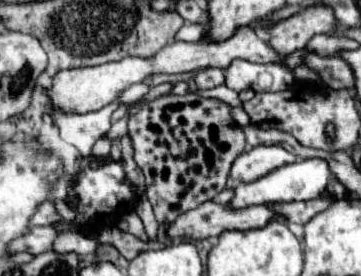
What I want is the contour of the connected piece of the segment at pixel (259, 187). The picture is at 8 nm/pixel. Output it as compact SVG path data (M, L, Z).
M308 158L300 160L288 166L276 168L272 174L266 174L264 178L258 178L254 182L240 182L234 188L234 198L230 200L230 208L244 208L244 206L256 206L256 204L280 204L280 202L294 202L294 200L312 200L320 192L326 190L326 184L330 180L330 170L326 160L320 158Z

